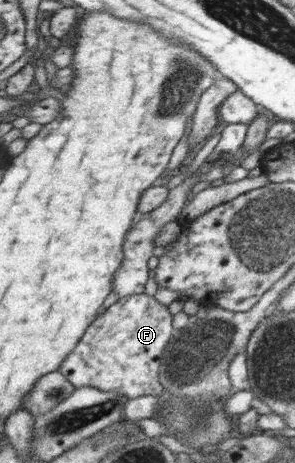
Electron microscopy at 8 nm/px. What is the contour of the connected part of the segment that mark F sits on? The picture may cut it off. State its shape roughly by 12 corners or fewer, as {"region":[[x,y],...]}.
{"region":[[129,294],[58,369],[74,388],[160,396],[168,306]]}

